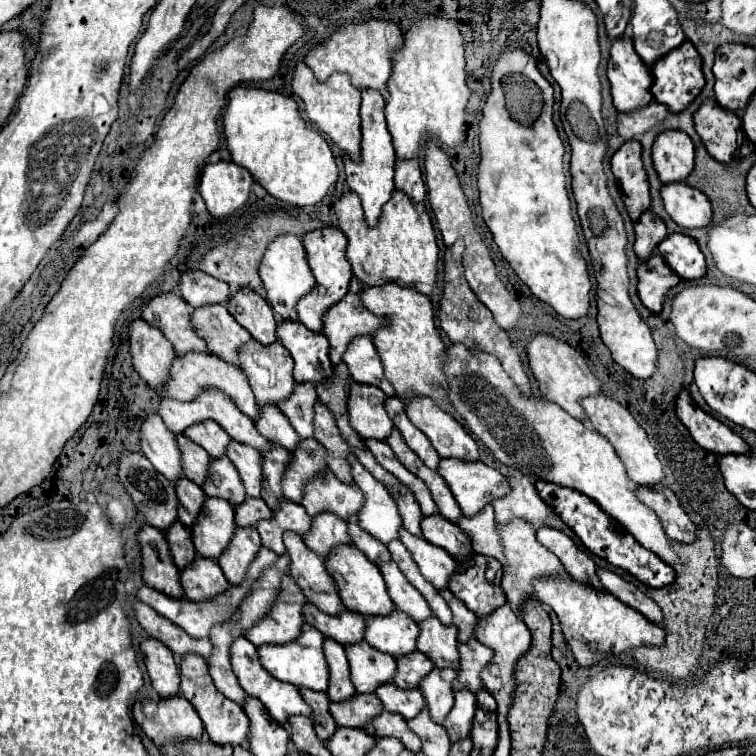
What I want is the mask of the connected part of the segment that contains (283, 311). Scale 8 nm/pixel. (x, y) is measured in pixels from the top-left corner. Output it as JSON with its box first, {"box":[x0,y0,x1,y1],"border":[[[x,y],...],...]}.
{"box":[259,235,317,321],"border":[[[295,235],[275,237],[267,245],[267,251],[265,251],[265,255],[263,255],[261,263],[259,263],[259,275],[261,275],[261,281],[263,281],[265,293],[267,293],[267,301],[269,301],[271,309],[273,309],[277,321],[297,319],[297,311],[295,311],[297,301],[317,285],[315,279],[313,279],[313,273],[309,269],[303,243]]]}

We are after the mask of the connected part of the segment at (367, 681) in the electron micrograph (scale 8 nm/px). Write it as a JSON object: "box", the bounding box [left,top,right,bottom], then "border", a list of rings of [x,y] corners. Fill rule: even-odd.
{"box":[345,641,395,693],"border":[[[367,641],[355,643],[355,647],[345,647],[351,683],[357,693],[373,693],[379,685],[391,683],[395,675],[395,659],[375,651]]]}

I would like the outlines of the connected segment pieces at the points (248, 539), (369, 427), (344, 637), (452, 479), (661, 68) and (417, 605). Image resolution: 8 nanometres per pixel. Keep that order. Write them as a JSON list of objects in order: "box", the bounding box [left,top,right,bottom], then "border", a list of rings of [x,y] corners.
[{"box":[219,527,261,583],"border":[[[237,527],[235,539],[231,539],[231,547],[223,551],[223,559],[219,559],[219,567],[223,569],[229,583],[239,583],[253,557],[261,549],[261,537],[255,527]]]},{"box":[347,381,393,439],"border":[[[351,381],[347,397],[349,423],[363,439],[385,439],[391,433],[393,421],[383,409],[383,399],[385,395],[379,387]]]},{"box":[303,603,365,645],"border":[[[307,603],[307,607],[303,609],[303,617],[325,637],[333,637],[341,645],[361,641],[365,633],[365,617],[351,615],[351,611],[345,611],[345,609],[343,609],[343,615],[323,615],[323,611],[319,611],[313,603]]]},{"box":[437,459,509,517],"border":[[[441,459],[437,473],[447,481],[455,501],[467,517],[509,493],[507,479],[481,461],[459,463],[459,459]]]},{"box":[651,39,705,113],"border":[[[687,39],[675,51],[669,51],[667,55],[663,55],[663,59],[657,59],[651,67],[651,73],[653,73],[653,87],[651,87],[653,99],[667,105],[671,113],[683,111],[699,95],[699,91],[705,85],[699,53]]]},{"box":[379,563,433,621],"border":[[[385,563],[383,567],[379,567],[383,577],[385,577],[385,585],[387,585],[387,593],[393,601],[393,605],[397,609],[401,609],[403,613],[407,613],[413,621],[421,621],[433,615],[433,611],[429,609],[427,601],[423,599],[423,595],[409,585],[409,581],[405,579],[405,575],[399,571],[397,563]]]}]

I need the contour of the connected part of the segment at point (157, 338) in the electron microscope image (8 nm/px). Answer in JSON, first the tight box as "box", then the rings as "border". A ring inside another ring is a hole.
{"box":[129,319,175,387],"border":[[[145,319],[129,323],[129,353],[135,371],[151,385],[159,387],[169,379],[169,367],[175,357],[171,343]]]}

